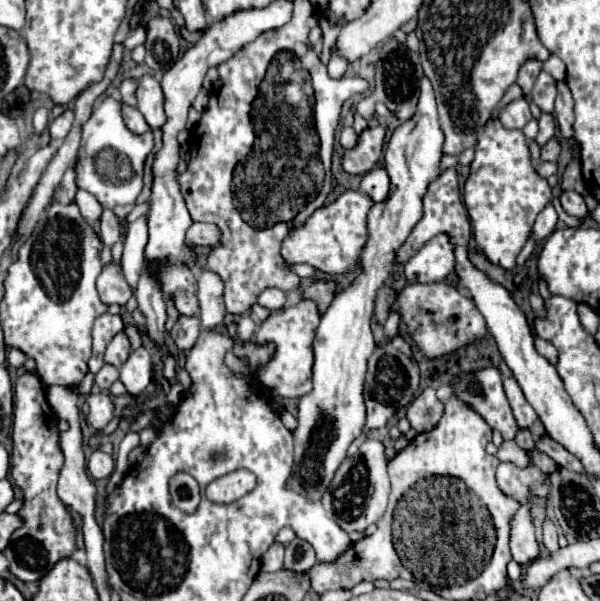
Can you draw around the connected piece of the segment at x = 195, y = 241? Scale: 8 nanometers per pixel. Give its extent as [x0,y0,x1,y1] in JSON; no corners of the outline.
[187,222,219,246]

